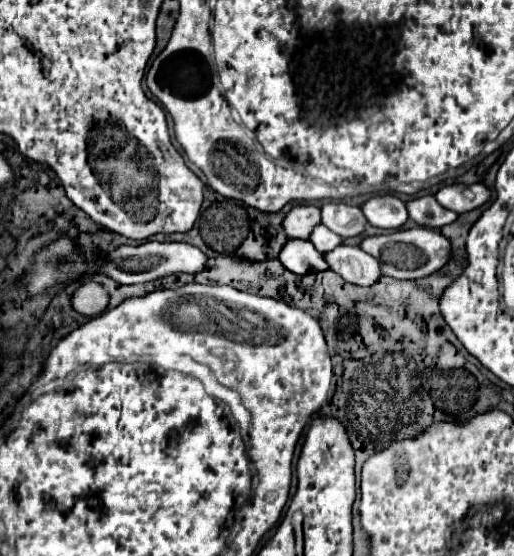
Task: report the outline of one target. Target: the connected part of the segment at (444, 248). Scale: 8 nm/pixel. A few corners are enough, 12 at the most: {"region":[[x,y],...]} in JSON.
{"region":[[427,227],[363,237],[359,247],[393,279],[421,279],[449,261]]}

